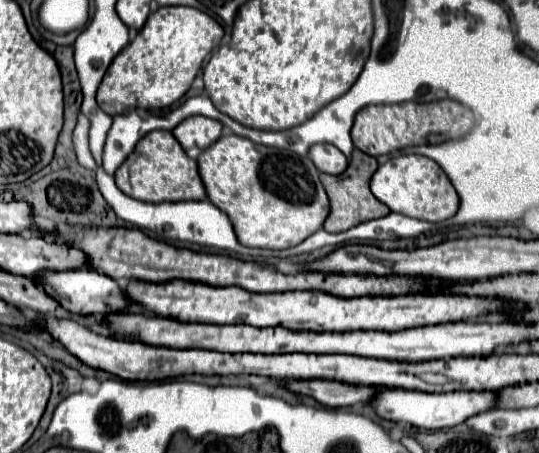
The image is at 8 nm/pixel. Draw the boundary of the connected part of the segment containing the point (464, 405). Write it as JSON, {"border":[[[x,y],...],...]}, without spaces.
{"border":[[[383,389],[371,403],[375,405],[377,415],[383,419],[409,423],[421,429],[445,429],[445,427],[455,427],[477,413],[495,409],[497,401],[499,397],[493,391],[453,391],[453,393],[423,391],[421,393],[421,391],[409,391],[409,389]]]}

